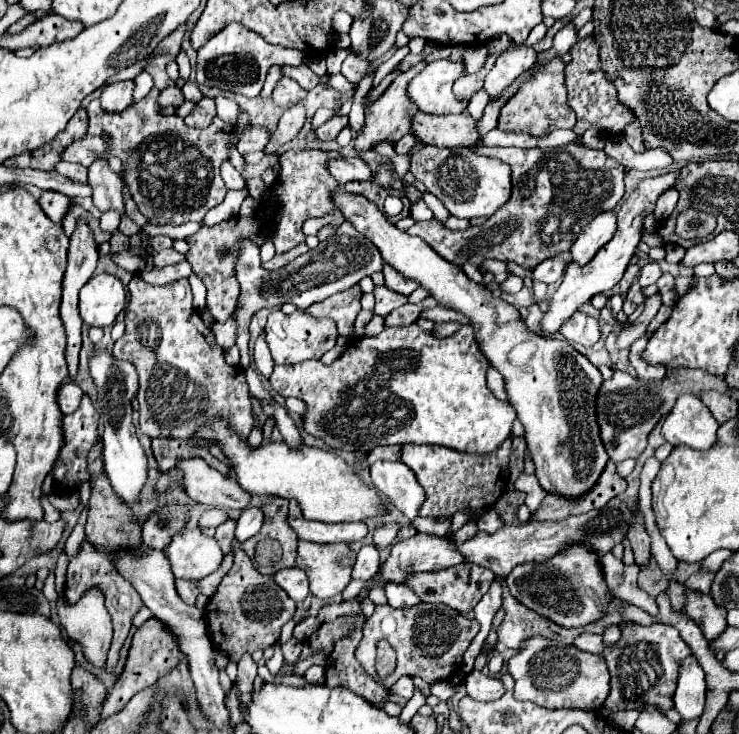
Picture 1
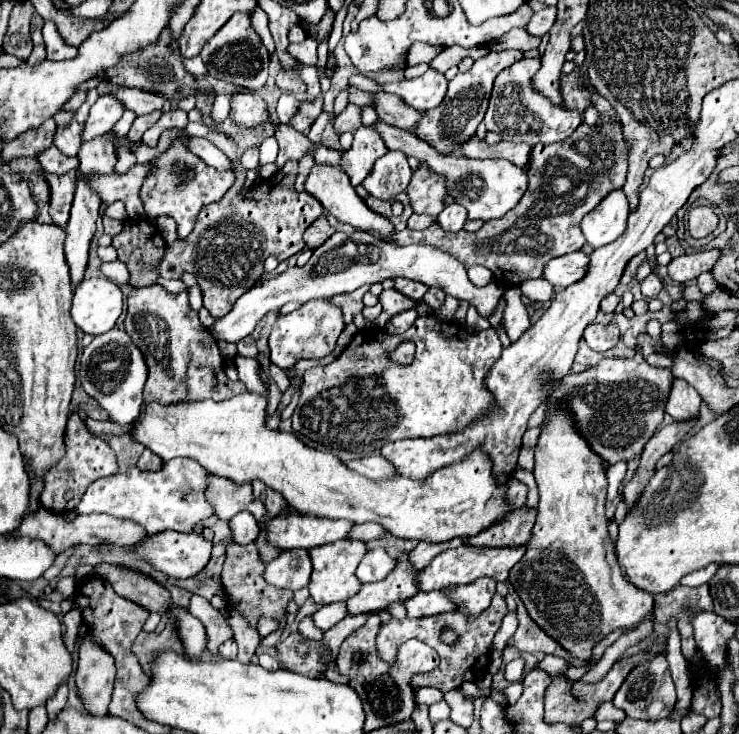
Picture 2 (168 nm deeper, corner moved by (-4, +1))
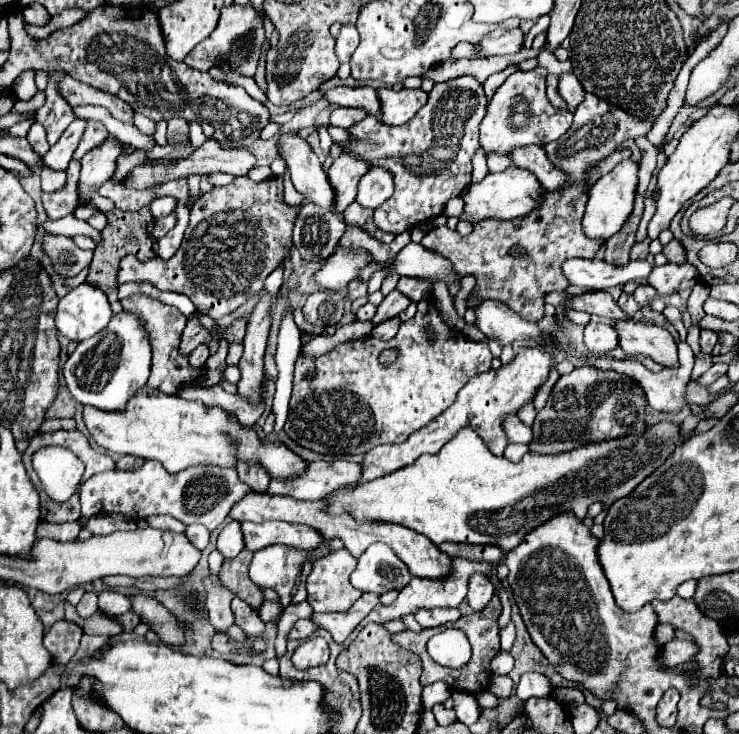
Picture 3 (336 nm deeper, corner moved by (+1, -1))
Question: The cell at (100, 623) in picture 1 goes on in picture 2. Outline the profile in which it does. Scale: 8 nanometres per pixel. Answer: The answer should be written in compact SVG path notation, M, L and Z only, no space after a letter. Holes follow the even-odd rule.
M87 631L79 637L79 663L77 663L77 691L85 707L93 715L107 715L107 705L113 691L115 663L113 657L99 647L99 643Z

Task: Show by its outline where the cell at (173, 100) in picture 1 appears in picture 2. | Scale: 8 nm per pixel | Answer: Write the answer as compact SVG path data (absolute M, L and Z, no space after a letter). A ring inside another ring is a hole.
M123 89L113 91L113 95L117 95L117 99L123 101L127 109L133 109L137 115L161 109L161 105L165 103L165 97L161 93L147 93L145 89Z

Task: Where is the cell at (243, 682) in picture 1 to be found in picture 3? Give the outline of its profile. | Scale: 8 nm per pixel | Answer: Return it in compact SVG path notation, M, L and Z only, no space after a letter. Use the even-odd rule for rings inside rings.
M208 575L204 579L206 589L206 609L210 623L218 631L226 631L234 623L234 613L230 611L230 601L236 597L228 587L222 587L218 575Z

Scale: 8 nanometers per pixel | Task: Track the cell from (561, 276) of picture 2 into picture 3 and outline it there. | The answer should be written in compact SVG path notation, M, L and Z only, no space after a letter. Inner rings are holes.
M568 259L562 265L568 281L586 289L606 289L614 285L626 285L628 281L642 281L652 269L648 261L630 261L624 267L614 267L612 263L598 259Z

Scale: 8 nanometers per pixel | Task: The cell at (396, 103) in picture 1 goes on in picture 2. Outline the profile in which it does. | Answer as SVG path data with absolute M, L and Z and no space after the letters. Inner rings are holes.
M361 125L361 129L355 131L353 145L341 159L341 167L351 179L351 185L359 185L373 169L373 163L387 153L387 145L381 139L379 131L373 125Z

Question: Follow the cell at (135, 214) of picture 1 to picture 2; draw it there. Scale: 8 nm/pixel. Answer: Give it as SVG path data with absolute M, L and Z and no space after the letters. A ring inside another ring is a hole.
M117 149L119 151L119 159L117 159L117 173L127 173L133 165L135 165L135 155L131 153L131 151L127 151L127 149Z

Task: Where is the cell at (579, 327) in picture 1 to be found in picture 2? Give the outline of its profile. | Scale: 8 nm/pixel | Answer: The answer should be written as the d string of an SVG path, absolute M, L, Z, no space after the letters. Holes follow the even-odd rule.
M591 323L591 325L587 325L587 329L583 333L583 339L593 351L605 353L619 341L619 329L611 323L609 325Z

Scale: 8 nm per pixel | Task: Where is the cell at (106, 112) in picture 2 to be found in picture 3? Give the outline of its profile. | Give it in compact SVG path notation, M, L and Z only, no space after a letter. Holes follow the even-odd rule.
M74 119L68 129L62 133L62 137L50 147L50 151L44 155L44 165L54 169L54 171L66 171L68 161L72 159L74 149L78 147L78 141L84 133L86 119Z

